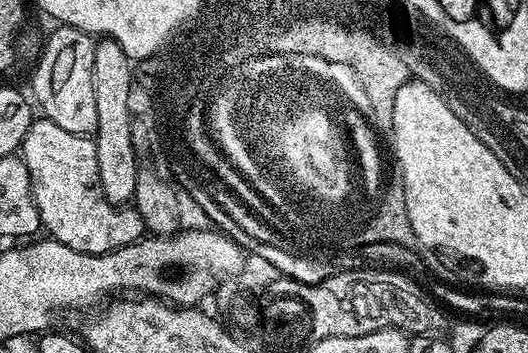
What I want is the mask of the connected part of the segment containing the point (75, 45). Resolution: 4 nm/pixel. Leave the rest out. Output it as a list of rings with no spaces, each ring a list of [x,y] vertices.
[[[64,25],[54,26],[41,56],[37,59],[37,68],[33,71],[33,95],[36,106],[41,106],[40,114],[55,121],[55,125],[67,129],[67,133],[79,133],[92,136],[97,130],[95,110],[95,39],[85,31]]]

